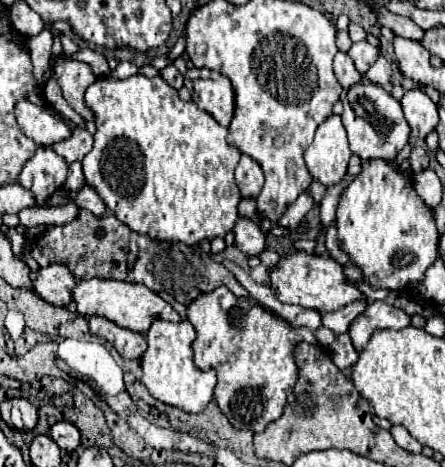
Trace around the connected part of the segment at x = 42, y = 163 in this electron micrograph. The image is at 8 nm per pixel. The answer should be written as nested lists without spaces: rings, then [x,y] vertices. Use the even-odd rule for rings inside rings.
[[[39,148],[39,152],[23,166],[19,174],[19,184],[33,192],[37,206],[49,206],[49,198],[57,188],[63,186],[67,178],[67,164],[55,152]]]

